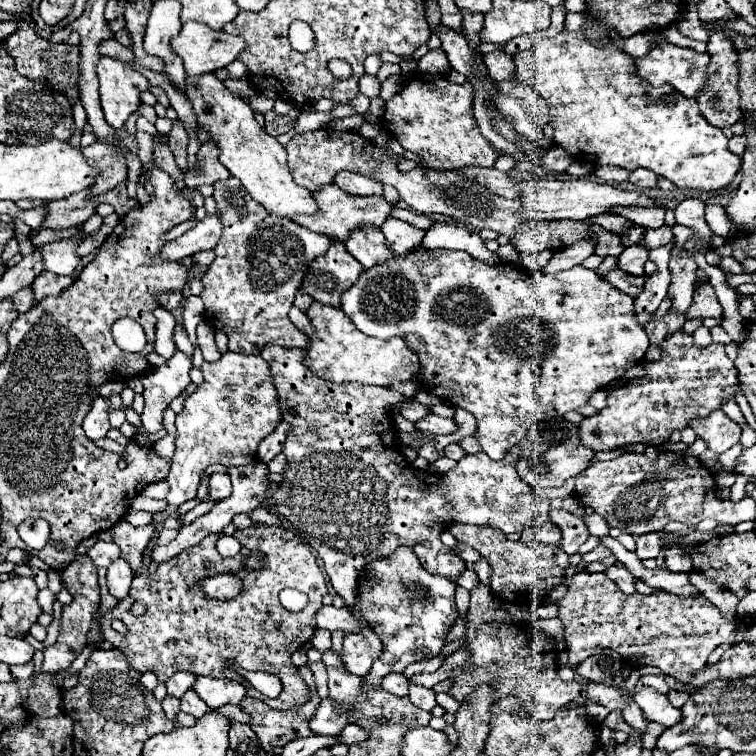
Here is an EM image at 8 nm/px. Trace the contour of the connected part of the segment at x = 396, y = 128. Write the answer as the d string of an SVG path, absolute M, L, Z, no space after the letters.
M421 75L385 103L381 121L403 149L421 155L423 167L429 169L455 169L463 165L493 167L501 157L477 127L471 83L455 85L443 75Z

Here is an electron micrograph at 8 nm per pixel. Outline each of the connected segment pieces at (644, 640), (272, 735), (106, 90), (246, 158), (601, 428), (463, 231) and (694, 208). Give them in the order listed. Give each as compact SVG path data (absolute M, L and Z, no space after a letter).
M573 573L565 579L567 595L557 601L559 619L565 623L565 643L569 653L569 663L577 667L583 659L595 655L595 649L613 649L617 651L625 663L631 667L653 665L659 667L665 675L677 679L689 679L695 671L703 669L709 653L727 641L727 637L737 631L745 621L737 621L735 617L725 617L709 599L703 595L679 597L673 593L655 593L655 595L621 595L619 587L607 579L605 573Z
M303 665L303 667L297 669L297 673L303 677L303 681L307 683L307 687L309 687L311 691L310 700L303 705L289 709L289 711L277 711L277 709L271 709L267 703L263 703L263 701L259 701L259 699L253 699L253 697L245 697L245 699L241 701L243 711L247 711L247 713L251 715L251 729L257 733L257 737L259 737L259 741L261 741L261 747L263 747L265 751L271 751L273 747L283 747L285 743L289 743L289 741L293 741L293 739L311 735L311 733L309 733L309 721L318 708L321 699L315 690L316 686L315 681L313 681L311 669L309 669L307 665Z
M101 57L97 75L105 119L111 127L123 129L129 115L141 105L141 93L149 89L149 81L139 71L111 57Z
M213 73L199 77L187 77L185 95L193 103L193 111L201 129L209 133L209 139L219 147L219 161L237 177L243 187L267 207L269 213L291 217L291 215L311 215L317 205L311 197L311 191L295 185L287 169L287 153L283 145L271 135L267 135L261 125L255 121L255 115L241 97L235 97Z
M679 329L667 335L659 347L661 359L645 361L645 373L641 377L629 379L623 387L613 389L607 395L605 409L579 423L577 437L585 447L595 451L619 449L631 443L657 447L665 443L673 431L685 429L691 419L709 417L711 411L721 409L725 401L735 397L735 387L739 383L737 369L725 355L721 343L697 347L693 337Z
M437 223L429 229L429 233L425 233L423 239L425 247L451 247L451 249L461 249L467 251L469 255L473 255L475 259L485 259L487 263L499 263L499 257L495 253L491 253L483 239L469 231L463 225L455 225L455 223Z
M685 199L675 209L675 219L679 225L689 227L695 235L701 237L701 241L713 239L713 231L705 223L705 203L701 199Z

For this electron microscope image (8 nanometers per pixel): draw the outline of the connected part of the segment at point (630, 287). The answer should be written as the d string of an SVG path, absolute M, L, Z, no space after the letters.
M621 269L611 271L611 273L607 275L607 281L609 281L611 285L615 285L619 291L623 291L623 293L627 293L627 295L631 295L631 297L635 297L637 293L641 293L641 291L643 291L643 285L645 285L643 275L641 275L641 277L631 277L631 275L623 273Z

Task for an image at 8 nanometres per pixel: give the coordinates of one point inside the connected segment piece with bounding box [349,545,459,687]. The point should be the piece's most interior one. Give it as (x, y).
(414, 610)

